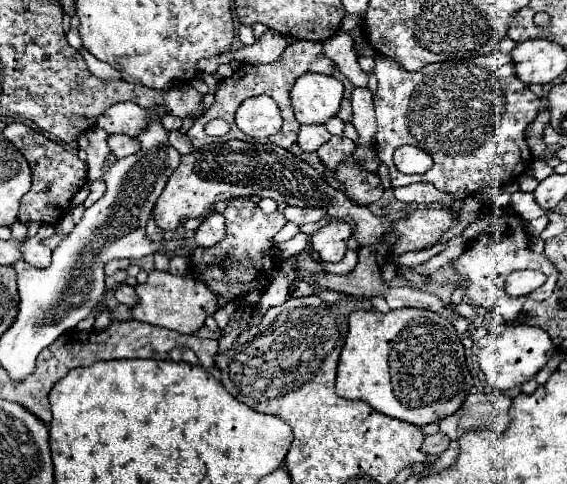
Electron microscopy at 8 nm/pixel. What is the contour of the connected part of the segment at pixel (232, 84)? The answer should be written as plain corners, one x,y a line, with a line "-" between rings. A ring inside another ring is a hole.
297,41
297,43
287,45
287,49
283,51
281,59
279,59
279,61
273,61
273,63
263,63
263,65
259,65
259,63
257,63
257,65
243,63
243,65
237,69
237,73
235,73
233,77
219,81
213,107
211,107
209,111
205,111
201,117
197,117
197,121
193,123
193,127
187,131
187,137
189,137
191,145
193,145
193,149
201,149
203,145
231,139
239,139
251,143
275,143
275,145
279,145
279,147
283,147
283,149
289,149
289,147
297,141
297,133
299,133
299,127
301,127
301,125
297,123
297,119
293,117
293,107
291,107
291,101
289,101
289,91
291,91
295,79
297,79
299,75
307,73
307,71
331,73
331,67
333,67
333,63
323,55
323,45
321,45
321,43
311,43
311,41
-
255,95
269,95
269,97
273,97
273,99
277,101
277,105
279,105
279,109
281,109
281,117
283,117
283,127
281,127
281,131
279,131
277,135
272,135
266,139
257,139
249,137
249,135
245,135
245,133
241,133
241,131
237,129
237,125
235,125
235,121
233,121
233,115
235,115
237,107
239,107
245,99
255,97
-
215,117
221,117
221,119
225,119
225,121
231,125
231,131
229,131
227,135
220,138
205,135
203,129
205,129
207,121
211,121
211,119
215,119

